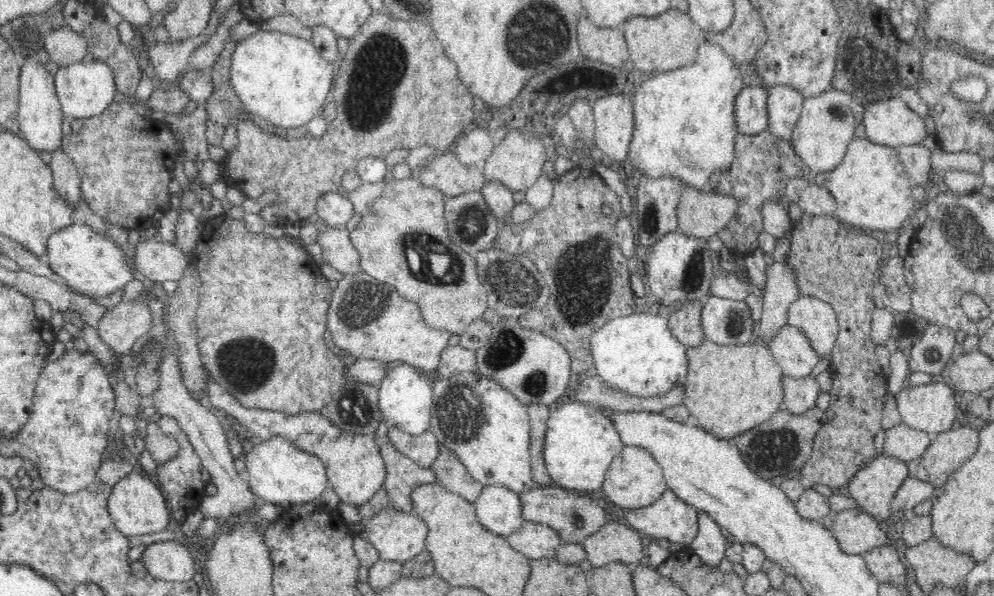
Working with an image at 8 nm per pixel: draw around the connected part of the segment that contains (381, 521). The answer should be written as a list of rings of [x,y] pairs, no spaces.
[[[389,506],[376,514],[374,518],[364,521],[360,536],[376,547],[380,559],[405,563],[426,549],[426,534],[428,532],[428,526],[422,518],[414,513],[406,513]]]

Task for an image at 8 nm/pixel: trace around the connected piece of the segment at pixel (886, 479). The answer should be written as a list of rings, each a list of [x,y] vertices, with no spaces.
[[[877,454],[846,485],[850,498],[873,518],[891,518],[892,502],[900,486],[909,478],[908,466],[898,458]]]

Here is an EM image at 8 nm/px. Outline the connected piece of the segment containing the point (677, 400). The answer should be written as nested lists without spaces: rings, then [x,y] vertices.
[[[600,376],[580,378],[576,401],[592,404],[600,408],[611,408],[616,411],[647,411],[659,413],[664,408],[678,406],[682,403],[684,387],[678,385],[664,395],[638,397],[627,395],[618,387],[603,381]]]

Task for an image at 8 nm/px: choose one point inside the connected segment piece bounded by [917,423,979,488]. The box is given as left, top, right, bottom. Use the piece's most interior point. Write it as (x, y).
(951, 448)

